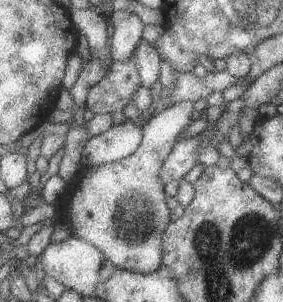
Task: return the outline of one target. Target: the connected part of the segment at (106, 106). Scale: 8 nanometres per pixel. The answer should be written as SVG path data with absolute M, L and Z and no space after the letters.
M134 52L126 60L114 61L106 78L90 89L86 106L94 115L122 112L134 100L134 93L142 84L136 60Z

